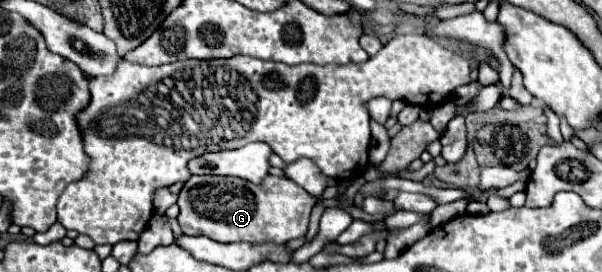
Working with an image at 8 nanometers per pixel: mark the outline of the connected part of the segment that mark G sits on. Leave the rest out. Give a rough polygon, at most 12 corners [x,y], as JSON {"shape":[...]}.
{"shape":[[192,175],[186,235],[220,243],[304,237],[316,199],[282,177]]}

